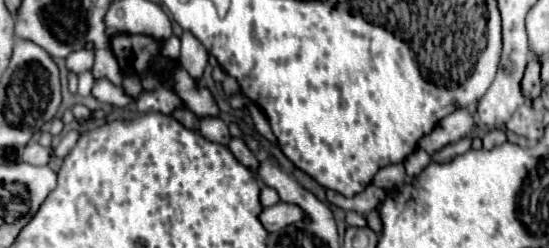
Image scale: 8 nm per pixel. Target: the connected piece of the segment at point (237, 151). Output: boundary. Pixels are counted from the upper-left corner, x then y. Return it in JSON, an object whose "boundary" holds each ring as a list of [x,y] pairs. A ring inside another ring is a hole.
{"boundary":[[[233,138],[228,144],[228,147],[241,164],[247,166],[247,168],[251,170],[257,170],[259,161],[256,157],[253,157],[251,150],[245,149],[245,142],[241,138]]]}

